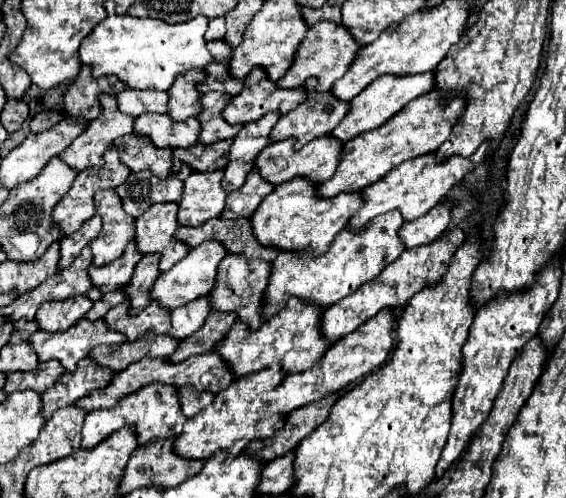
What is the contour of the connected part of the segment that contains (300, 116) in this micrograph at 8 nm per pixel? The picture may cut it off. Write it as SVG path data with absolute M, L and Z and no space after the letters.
M308 78L304 84L308 92L308 100L294 108L292 112L284 114L276 126L272 128L272 138L274 140L284 140L284 138L296 138L296 148L308 144L310 140L330 134L332 128L348 114L350 102L336 100L332 92L316 92L316 80Z

